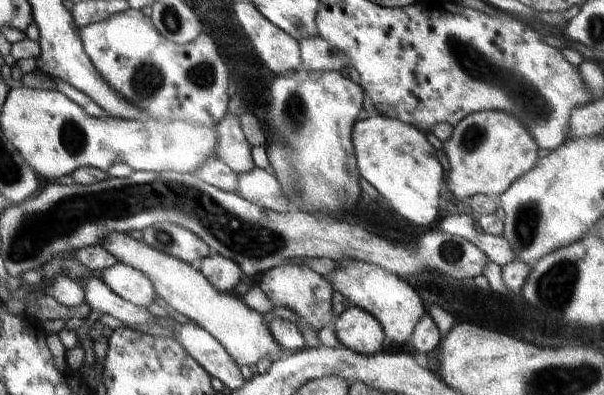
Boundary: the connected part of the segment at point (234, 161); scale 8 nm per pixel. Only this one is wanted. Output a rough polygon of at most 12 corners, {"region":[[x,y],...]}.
{"region":[[238,117],[216,125],[216,155],[240,176],[253,171]]}

